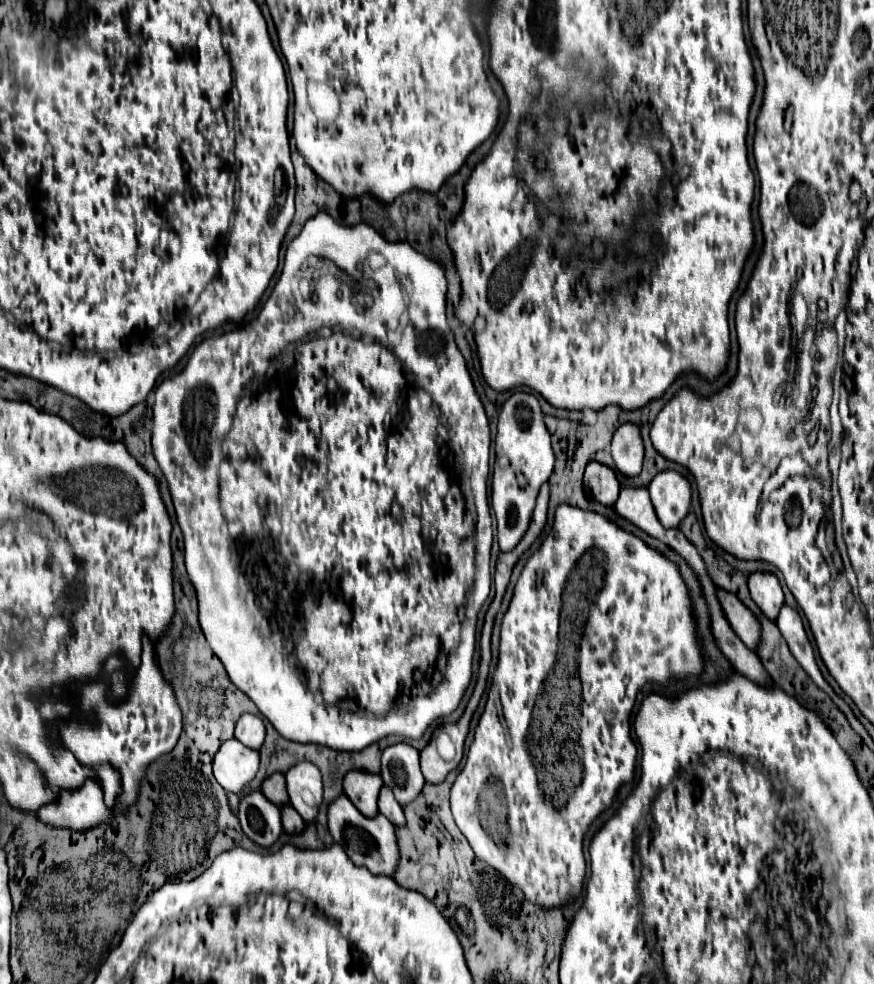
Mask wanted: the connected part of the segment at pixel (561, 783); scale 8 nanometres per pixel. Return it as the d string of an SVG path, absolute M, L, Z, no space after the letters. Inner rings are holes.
M570 504L558 506L552 532L544 538L542 546L528 558L528 562L526 562L526 566L524 566L524 570L522 570L522 574L516 582L514 596L512 596L512 602L508 606L508 612L502 618L500 658L498 658L498 668L492 676L492 686L494 686L494 690L498 690L500 700L496 700L496 702L502 702L502 710L504 710L506 721L499 716L497 710L492 710L492 706L485 706L478 723L480 730L476 728L476 738L472 742L472 750L470 750L470 754L467 754L466 763L458 774L454 786L452 786L452 798L450 798L452 814L454 814L454 820L460 828L460 832L470 842L476 858L480 858L486 864L490 864L492 868L496 868L514 886L520 886L524 896L534 904L540 904L544 908L552 908L552 906L566 906L568 902L574 902L582 892L582 884L584 884L584 876L586 876L586 860L584 860L586 830L604 810L608 810L612 806L618 790L624 784L630 784L634 780L638 748L636 748L636 744L632 740L632 734L630 734L630 712L634 708L638 692L646 686L646 682L656 682L660 686L668 686L674 680L686 680L690 676L700 676L702 672L704 672L702 638L698 634L698 622L696 622L696 616L694 616L694 610L692 610L690 592L688 592L688 586L686 586L686 582L680 574L678 564L668 560L662 552L650 548L638 536L634 536L632 532L626 532L624 528L620 528L618 524L614 524L612 520L608 520L606 516L602 516L598 512L582 510L582 508L576 508L576 506L570 506ZM538 570L544 574L542 586L538 586ZM532 718L538 718L540 722L532 726ZM508 728L510 728L512 746L508 746ZM490 778L500 778L502 780L502 786L504 786L506 798L508 798L510 838L508 838L506 848L500 848L486 834L486 830L480 824L478 796L480 796L480 790L488 784L486 780L490 780Z

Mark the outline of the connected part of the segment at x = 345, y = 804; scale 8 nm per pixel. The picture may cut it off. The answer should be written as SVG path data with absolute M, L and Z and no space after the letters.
M340 796L328 808L328 828L334 842L346 850L346 854L356 866L364 866L372 874L394 874L400 862L400 850L396 842L396 828L392 826L392 822L388 822L388 818L384 818L382 814L366 818L364 814L360 814L360 810L356 810L356 806L352 806L352 802L346 796Z

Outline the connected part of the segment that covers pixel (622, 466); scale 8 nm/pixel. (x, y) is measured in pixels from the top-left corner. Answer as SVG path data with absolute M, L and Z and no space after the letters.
M632 422L622 424L612 438L612 458L616 468L626 476L636 476L642 470L644 442L640 428Z

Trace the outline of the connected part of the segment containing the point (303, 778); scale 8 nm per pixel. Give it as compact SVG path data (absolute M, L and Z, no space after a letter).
M300 762L286 772L286 786L290 804L306 822L312 822L318 816L318 808L322 804L320 770L312 762Z

